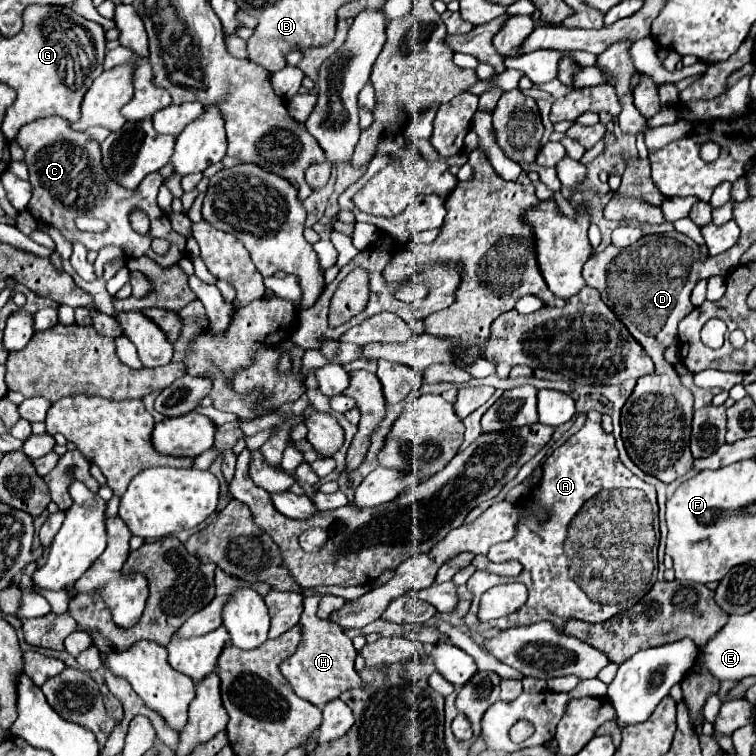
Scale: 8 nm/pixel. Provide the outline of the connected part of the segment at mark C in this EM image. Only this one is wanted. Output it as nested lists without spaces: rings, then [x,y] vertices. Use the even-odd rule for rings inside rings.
[[[44,117],[32,123],[26,123],[16,139],[14,139],[26,153],[26,165],[30,169],[30,183],[32,183],[32,199],[28,203],[28,211],[40,223],[46,223],[62,233],[68,243],[82,243],[88,251],[100,251],[106,245],[124,247],[126,257],[152,257],[160,265],[176,265],[186,253],[186,237],[176,233],[170,227],[170,219],[166,213],[156,205],[158,187],[164,183],[160,173],[148,175],[138,189],[124,191],[118,183],[112,183],[104,173],[100,163],[100,147],[92,141],[86,133],[78,133],[70,129],[70,123],[60,117]],[[70,195],[70,203],[68,203]],[[134,209],[142,209],[150,217],[150,235],[138,235],[130,225],[130,215]],[[78,215],[104,219],[108,229],[104,233],[80,231],[76,227]],[[162,237],[170,243],[166,255],[156,255],[150,249],[150,239]]]

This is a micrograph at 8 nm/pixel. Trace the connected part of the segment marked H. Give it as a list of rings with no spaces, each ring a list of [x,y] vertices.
[[[318,597],[304,599],[304,613],[300,617],[304,641],[300,643],[298,651],[290,659],[284,659],[280,663],[280,671],[290,681],[296,695],[300,695],[302,699],[308,699],[310,703],[316,703],[318,707],[324,707],[324,703],[338,697],[342,691],[362,687],[362,679],[354,669],[354,661],[358,653],[352,641],[346,637],[340,625],[328,619],[320,619],[316,615],[318,601],[320,601]]]

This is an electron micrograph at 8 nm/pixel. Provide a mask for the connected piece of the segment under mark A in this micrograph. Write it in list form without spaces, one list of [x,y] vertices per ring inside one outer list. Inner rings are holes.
[[[596,411],[588,413],[588,419],[584,427],[574,433],[564,445],[554,449],[554,453],[544,461],[544,471],[542,479],[530,489],[530,493],[522,499],[516,501],[516,505],[522,507],[520,511],[520,521],[516,525],[516,533],[510,541],[496,543],[488,551],[488,559],[492,561],[508,561],[516,559],[524,565],[522,573],[514,579],[518,583],[524,583],[528,587],[528,601],[522,605],[512,615],[500,617],[496,621],[480,623],[476,613],[478,613],[478,603],[480,595],[500,583],[510,583],[508,577],[492,575],[492,573],[474,573],[466,587],[472,591],[472,605],[470,611],[464,617],[464,625],[472,633],[488,633],[488,631],[506,631],[512,627],[522,627],[522,625],[532,625],[538,621],[554,621],[558,627],[564,625],[564,619],[584,619],[590,623],[602,623],[608,621],[610,617],[618,615],[616,611],[604,611],[604,607],[596,607],[596,603],[590,601],[590,597],[580,589],[578,583],[574,583],[570,571],[568,571],[568,561],[564,555],[564,539],[566,539],[566,527],[570,519],[576,515],[576,511],[598,491],[602,489],[616,489],[616,487],[640,487],[642,491],[648,491],[648,499],[656,501],[656,489],[642,479],[638,479],[630,469],[622,465],[618,459],[618,449],[614,443],[614,437],[602,429],[602,415]],[[540,511],[548,513],[548,519],[540,521]]]

